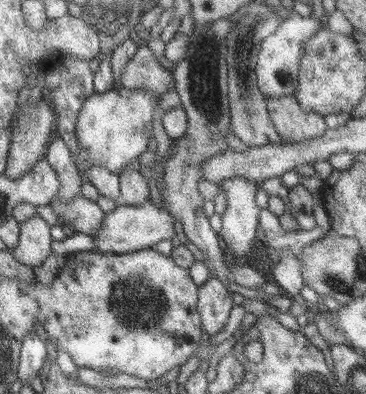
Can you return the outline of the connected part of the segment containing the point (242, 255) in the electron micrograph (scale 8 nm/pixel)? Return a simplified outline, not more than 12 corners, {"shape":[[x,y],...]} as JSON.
{"shape":[[243,177],[217,185],[227,208],[219,234],[246,263],[257,240],[258,186]]}

